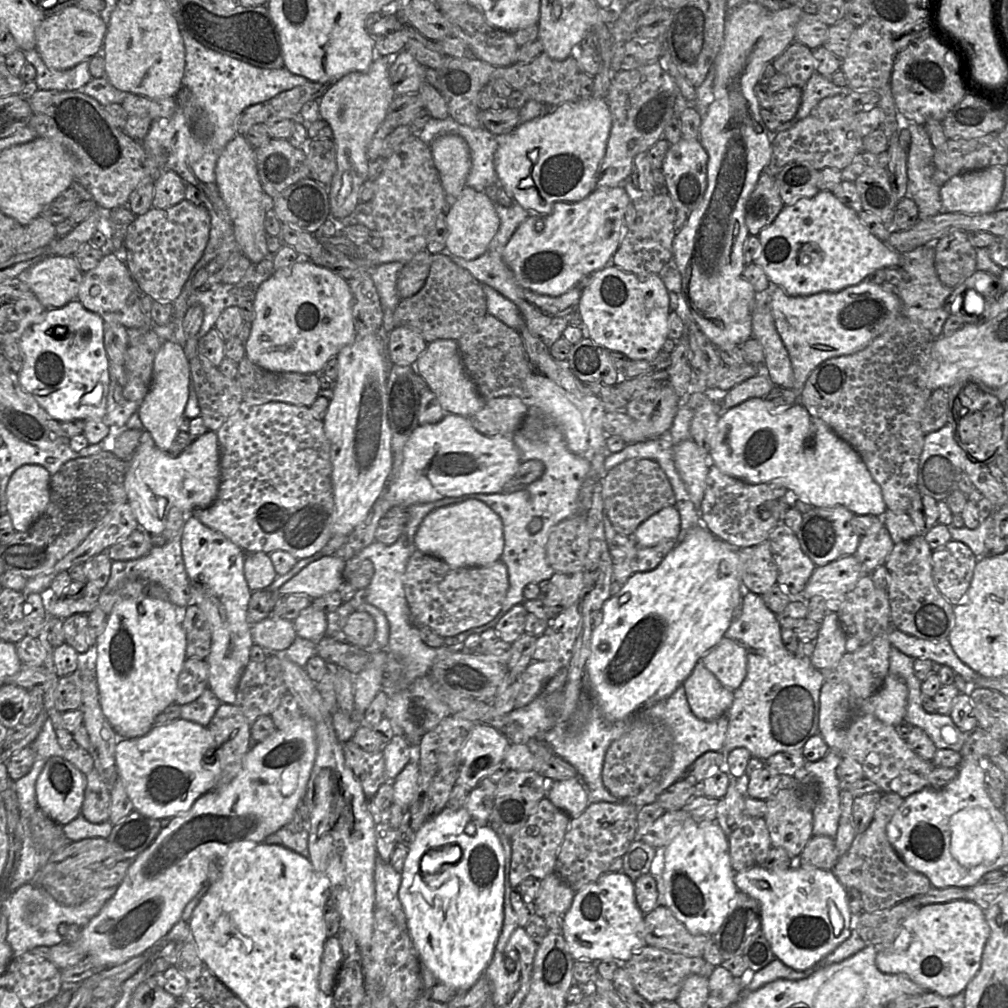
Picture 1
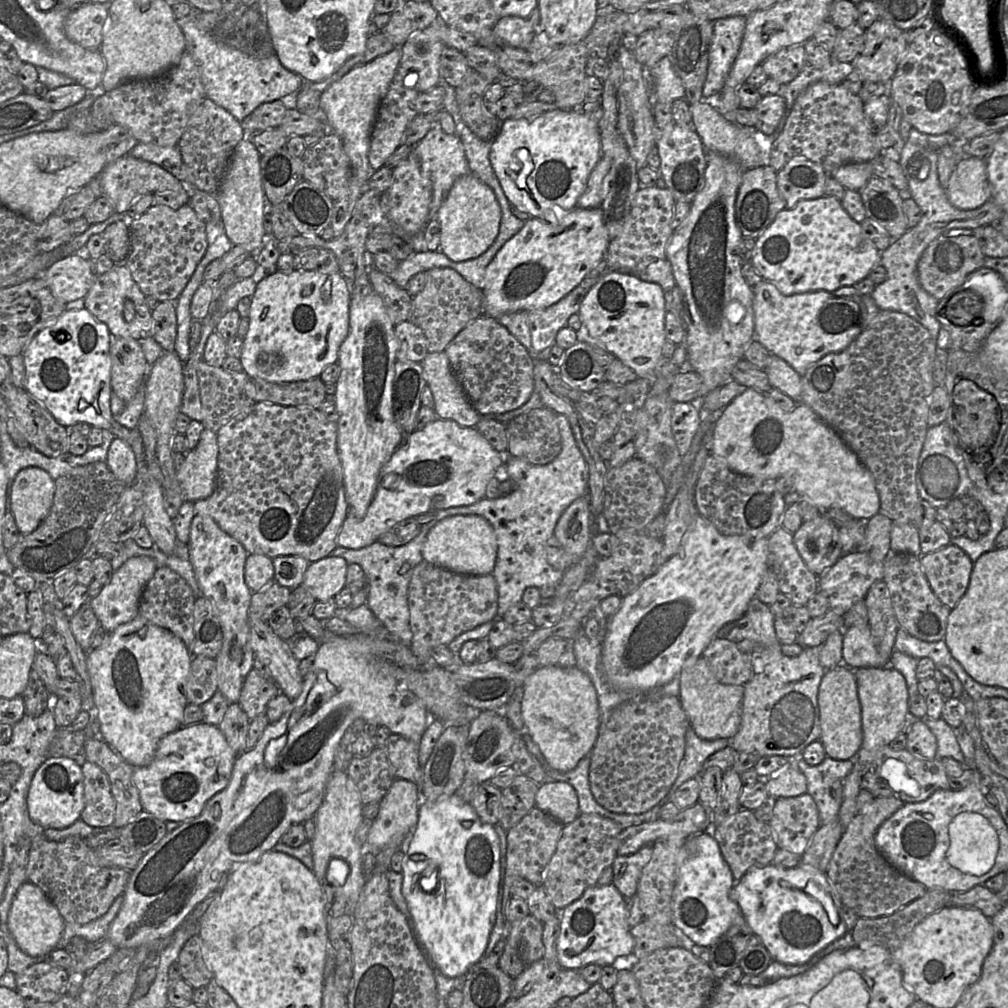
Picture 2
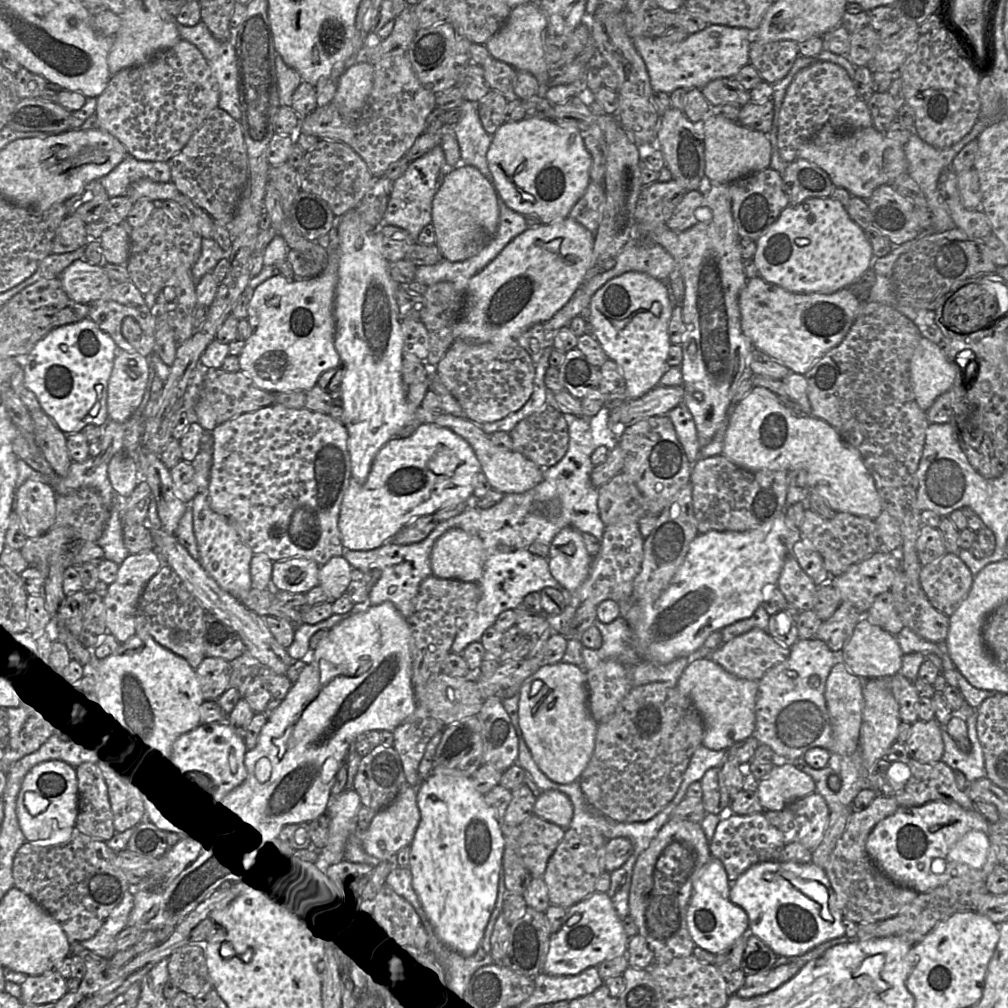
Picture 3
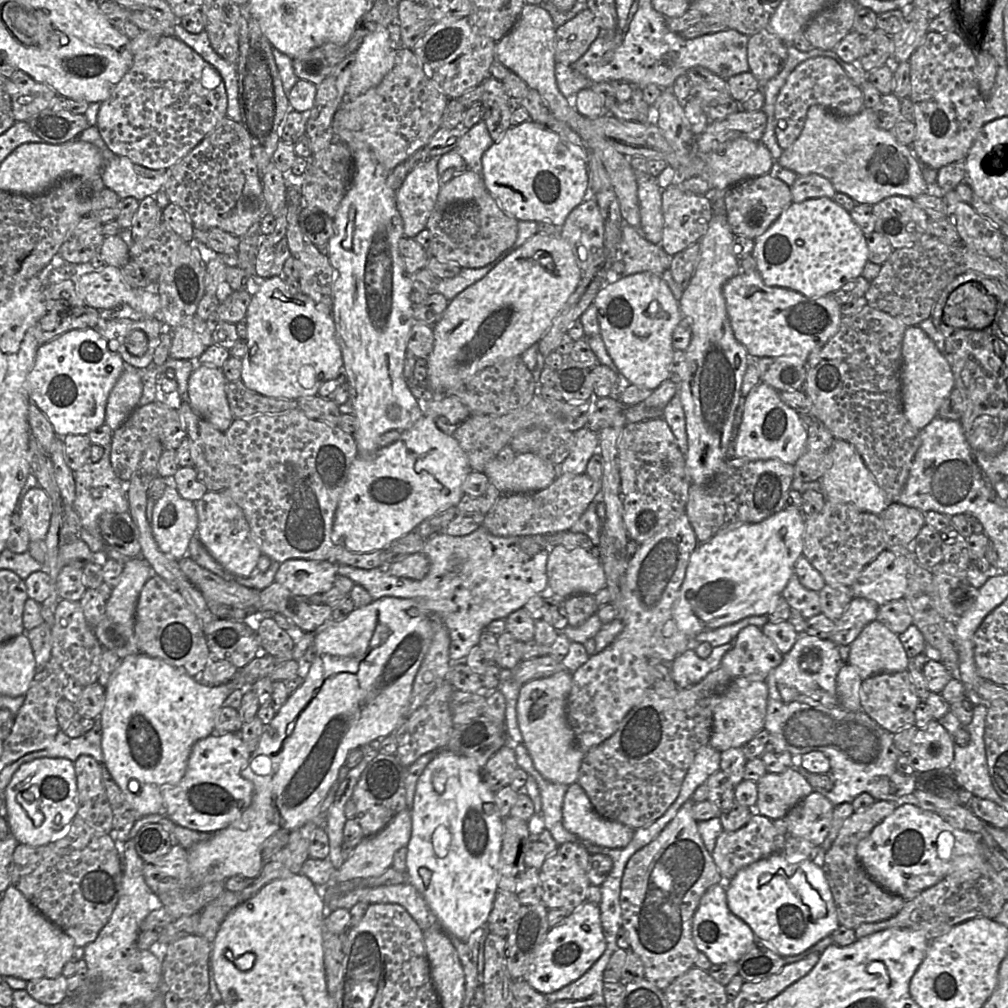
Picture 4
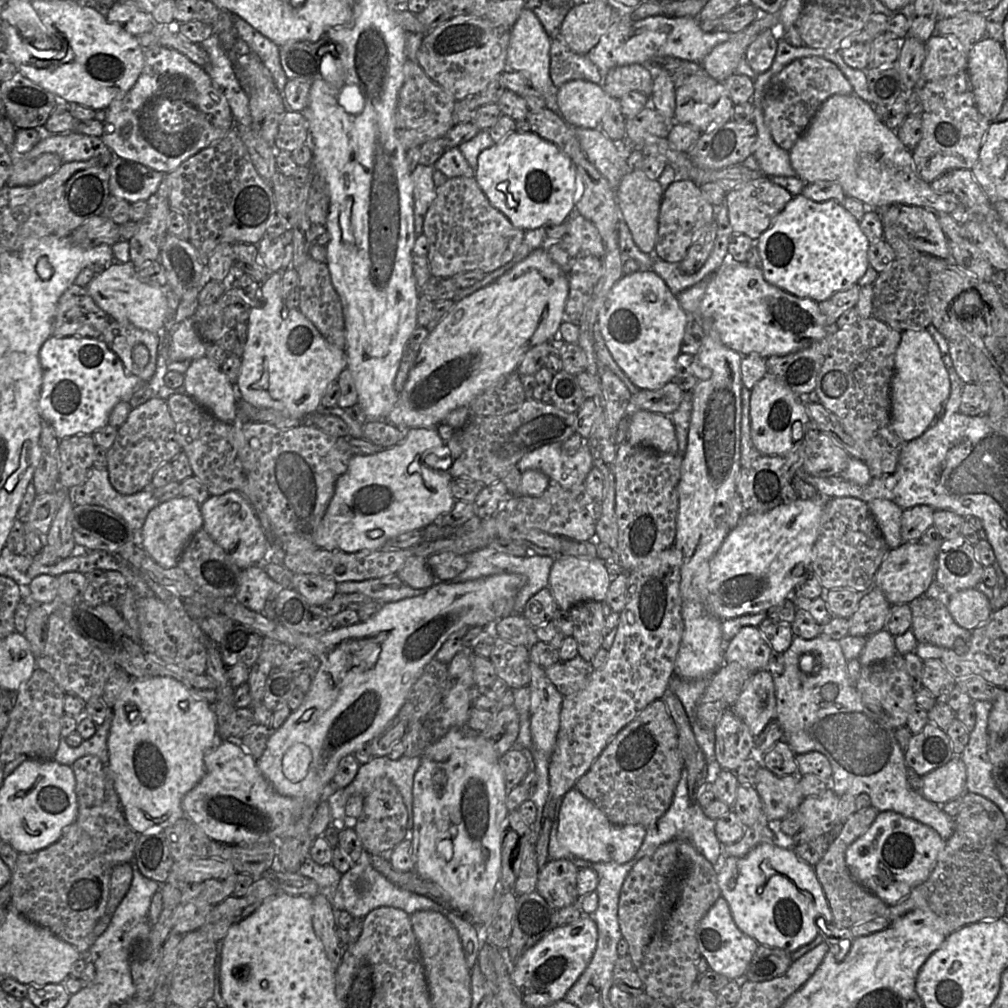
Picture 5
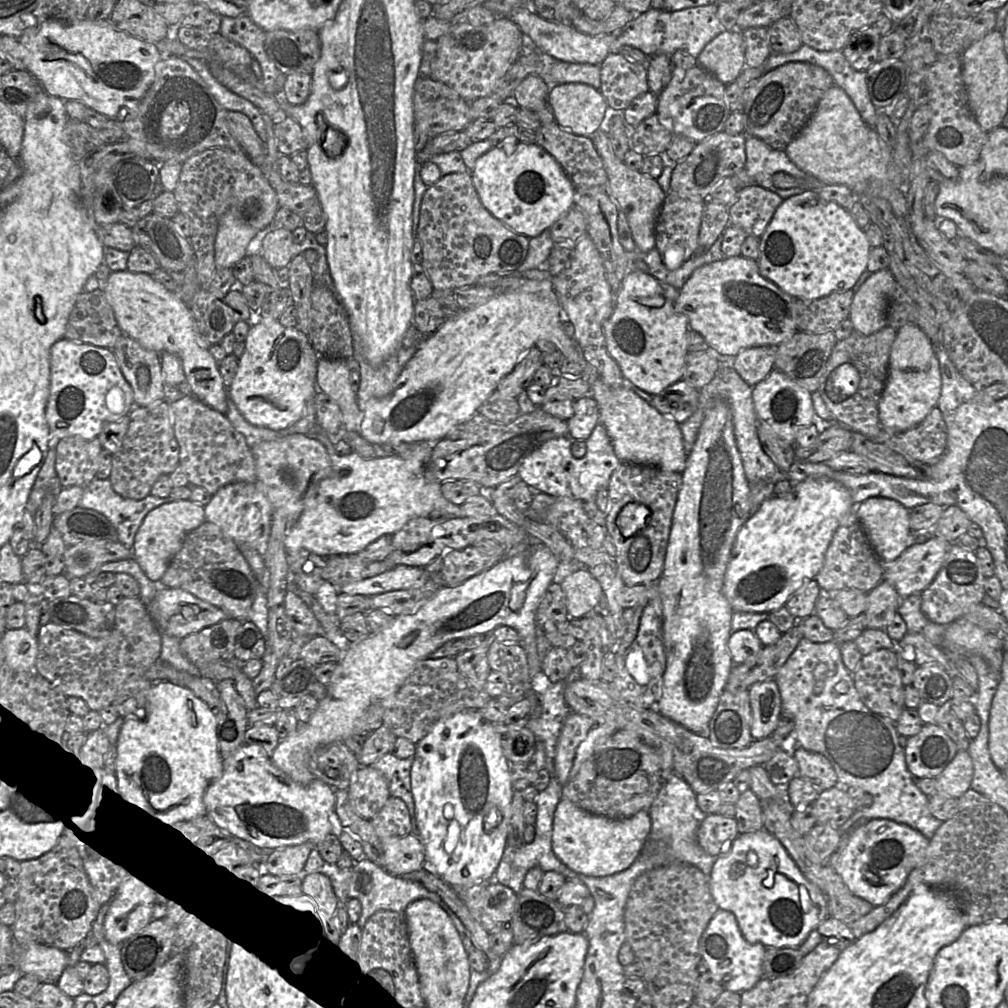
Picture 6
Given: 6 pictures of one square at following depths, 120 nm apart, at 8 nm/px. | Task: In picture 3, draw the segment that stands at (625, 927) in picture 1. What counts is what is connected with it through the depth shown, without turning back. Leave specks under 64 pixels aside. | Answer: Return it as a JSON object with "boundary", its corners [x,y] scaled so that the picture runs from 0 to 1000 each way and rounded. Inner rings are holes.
{"boundary":[[[588,885],[563,902],[556,922],[546,929],[538,964],[549,968],[569,968],[600,952],[621,947],[623,932],[602,886]]]}

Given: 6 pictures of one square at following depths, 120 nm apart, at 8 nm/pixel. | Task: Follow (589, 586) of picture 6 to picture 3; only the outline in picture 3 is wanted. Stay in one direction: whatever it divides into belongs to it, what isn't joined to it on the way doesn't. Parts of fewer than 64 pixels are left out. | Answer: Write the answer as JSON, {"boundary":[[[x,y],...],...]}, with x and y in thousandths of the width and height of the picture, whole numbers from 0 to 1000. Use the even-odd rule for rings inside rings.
{"boundary":[[[563,522],[549,534],[544,552],[547,570],[564,587],[570,586],[583,572],[586,552],[583,550],[576,528]]]}

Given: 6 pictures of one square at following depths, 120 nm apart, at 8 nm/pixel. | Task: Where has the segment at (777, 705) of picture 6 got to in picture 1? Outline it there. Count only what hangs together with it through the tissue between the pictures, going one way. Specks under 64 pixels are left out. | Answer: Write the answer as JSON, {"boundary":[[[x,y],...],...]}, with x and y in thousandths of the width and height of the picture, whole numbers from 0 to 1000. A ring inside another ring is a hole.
{"boundary":[[[694,656],[677,681],[687,707],[695,714],[719,709],[728,693],[728,686],[717,682]]]}

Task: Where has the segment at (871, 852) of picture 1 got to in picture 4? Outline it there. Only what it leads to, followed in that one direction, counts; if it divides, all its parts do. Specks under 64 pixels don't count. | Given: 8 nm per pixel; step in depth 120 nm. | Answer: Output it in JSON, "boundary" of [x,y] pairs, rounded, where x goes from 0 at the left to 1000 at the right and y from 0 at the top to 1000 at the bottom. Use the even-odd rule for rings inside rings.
{"boundary":[[[868,794],[861,802],[848,805],[838,813],[823,841],[812,853],[826,889],[831,914],[840,921],[848,922],[858,915],[881,912],[898,898],[897,891],[882,885],[860,867],[849,845],[851,836],[889,801],[891,799],[887,796]]]}

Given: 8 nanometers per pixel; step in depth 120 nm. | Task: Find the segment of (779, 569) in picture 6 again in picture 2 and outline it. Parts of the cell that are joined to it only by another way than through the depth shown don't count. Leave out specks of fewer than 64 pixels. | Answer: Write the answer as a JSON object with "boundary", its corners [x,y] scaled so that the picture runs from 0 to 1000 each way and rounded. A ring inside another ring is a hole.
{"boundary":[[[691,508],[674,547],[628,587],[618,592],[615,603],[603,612],[604,620],[597,641],[597,662],[604,677],[618,686],[643,686],[675,670],[696,651],[717,620],[729,617],[739,609],[762,563],[762,534],[716,530]]]}

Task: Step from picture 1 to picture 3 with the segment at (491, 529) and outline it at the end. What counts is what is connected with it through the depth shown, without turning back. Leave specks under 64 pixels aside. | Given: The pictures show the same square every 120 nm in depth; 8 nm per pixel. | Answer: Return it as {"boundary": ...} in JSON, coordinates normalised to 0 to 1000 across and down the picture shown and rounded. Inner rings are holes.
{"boundary":[[[449,524],[438,531],[429,544],[429,568],[439,574],[474,577],[479,570],[481,556],[478,536]]]}

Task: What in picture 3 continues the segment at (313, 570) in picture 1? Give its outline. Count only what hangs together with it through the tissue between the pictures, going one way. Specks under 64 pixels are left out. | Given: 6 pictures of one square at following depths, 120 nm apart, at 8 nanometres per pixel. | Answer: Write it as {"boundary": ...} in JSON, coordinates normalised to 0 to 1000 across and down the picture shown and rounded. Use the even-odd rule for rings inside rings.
{"boundary":[[[340,552],[329,553],[316,564],[316,581],[318,581],[326,597],[331,597],[344,585],[348,575],[349,562]]]}

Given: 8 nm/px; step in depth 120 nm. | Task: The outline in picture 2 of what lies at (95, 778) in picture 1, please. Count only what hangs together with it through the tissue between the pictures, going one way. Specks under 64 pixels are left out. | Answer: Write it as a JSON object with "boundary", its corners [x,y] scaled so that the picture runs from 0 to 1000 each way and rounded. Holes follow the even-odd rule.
{"boundary":[[[85,754],[80,759],[83,801],[80,811],[93,821],[108,821],[114,812],[114,795],[106,768],[97,759]]]}

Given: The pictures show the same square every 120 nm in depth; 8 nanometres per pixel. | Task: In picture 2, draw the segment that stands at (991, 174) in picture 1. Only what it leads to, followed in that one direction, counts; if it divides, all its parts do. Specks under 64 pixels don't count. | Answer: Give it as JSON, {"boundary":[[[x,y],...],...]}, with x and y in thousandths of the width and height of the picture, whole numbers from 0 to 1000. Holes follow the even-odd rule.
{"boundary":[[[954,156],[950,160],[938,188],[945,204],[964,208],[983,197],[978,166],[978,159],[970,156]]]}

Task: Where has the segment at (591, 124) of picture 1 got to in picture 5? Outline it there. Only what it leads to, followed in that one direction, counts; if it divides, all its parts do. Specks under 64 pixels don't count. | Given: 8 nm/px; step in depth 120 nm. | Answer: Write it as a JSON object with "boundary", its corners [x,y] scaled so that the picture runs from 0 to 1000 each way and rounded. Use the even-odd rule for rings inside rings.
{"boundary":[[[510,130],[475,153],[470,176],[488,204],[497,209],[511,225],[523,229],[543,221],[557,222],[570,210],[571,173],[566,157],[550,142],[528,130]]]}

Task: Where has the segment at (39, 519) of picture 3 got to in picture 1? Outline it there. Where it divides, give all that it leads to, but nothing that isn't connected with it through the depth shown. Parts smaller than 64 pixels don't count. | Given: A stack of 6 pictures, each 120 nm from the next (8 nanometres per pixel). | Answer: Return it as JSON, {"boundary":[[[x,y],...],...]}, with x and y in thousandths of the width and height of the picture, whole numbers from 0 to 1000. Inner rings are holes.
{"boundary":[[[41,461],[16,465],[6,484],[7,510],[16,528],[25,528],[44,509],[50,497],[51,470]]]}

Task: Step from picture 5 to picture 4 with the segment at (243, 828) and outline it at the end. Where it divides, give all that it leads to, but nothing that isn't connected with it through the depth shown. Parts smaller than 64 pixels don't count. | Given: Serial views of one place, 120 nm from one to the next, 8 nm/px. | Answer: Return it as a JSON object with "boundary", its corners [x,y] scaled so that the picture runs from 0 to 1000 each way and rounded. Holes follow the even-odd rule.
{"boundary":[[[235,727],[209,728],[196,734],[189,744],[182,772],[177,778],[167,780],[161,785],[165,810],[175,818],[191,824],[214,826],[225,821],[239,810],[250,795],[252,780],[239,769],[247,759],[249,748]]]}

